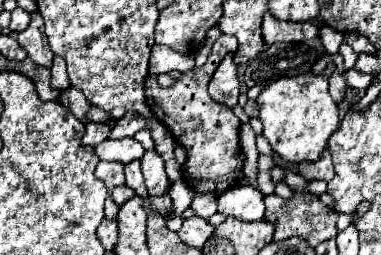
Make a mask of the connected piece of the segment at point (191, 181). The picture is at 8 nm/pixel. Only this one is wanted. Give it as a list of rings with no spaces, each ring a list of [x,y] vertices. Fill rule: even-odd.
[[[221,34],[215,42],[209,56],[209,64],[201,68],[189,70],[177,80],[171,88],[157,86],[157,76],[149,74],[145,80],[145,96],[147,104],[153,110],[153,114],[173,132],[173,138],[187,150],[187,162],[183,166],[183,178],[185,182],[197,190],[197,192],[211,192],[219,194],[225,188],[237,184],[241,178],[241,156],[239,156],[239,120],[233,114],[231,108],[225,108],[217,104],[209,92],[207,84],[219,66],[219,62],[229,54],[237,50],[237,38],[229,34]]]

